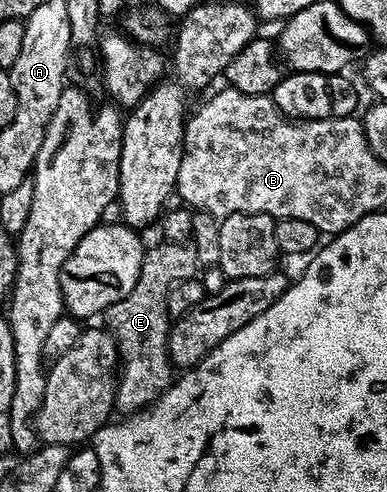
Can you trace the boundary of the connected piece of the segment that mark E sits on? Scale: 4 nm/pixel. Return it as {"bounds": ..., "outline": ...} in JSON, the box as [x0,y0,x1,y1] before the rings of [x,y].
{"bounds":[104,242,198,413],"outline":[[[162,242],[146,251],[139,278],[135,282],[135,290],[131,290],[127,298],[119,298],[119,302],[115,302],[108,312],[104,313],[104,323],[117,341],[119,375],[115,408],[118,413],[142,412],[172,385],[175,369],[169,362],[171,321],[167,314],[167,294],[176,281],[192,280],[198,272],[197,251],[192,243]]]}

